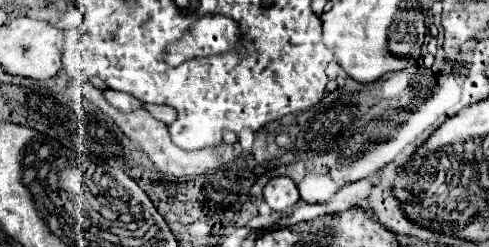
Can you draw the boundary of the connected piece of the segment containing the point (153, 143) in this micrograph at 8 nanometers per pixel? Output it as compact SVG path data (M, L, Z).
M85 82L85 84L83 84L83 96L85 96L89 102L93 102L95 106L99 106L107 116L111 116L111 118L115 120L115 124L117 124L135 144L139 144L139 146L147 152L147 156L151 158L151 162L153 162L163 174L167 174L167 176L175 176L175 178L181 178L181 176L199 176L199 174L205 174L207 170L219 168L221 164L225 164L225 162L229 162L229 160L233 160L235 156L241 154L239 142L235 142L235 144L225 144L225 142L221 142L219 146L201 148L201 150L191 150L191 152L181 150L179 146L175 146L175 144L171 142L169 132L167 132L167 126L165 126L163 122L155 120L147 110L139 108L139 110L133 110L133 112L119 112L117 108L113 108L113 106L105 100L103 92L97 90L91 82Z

